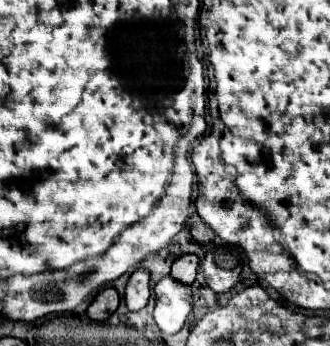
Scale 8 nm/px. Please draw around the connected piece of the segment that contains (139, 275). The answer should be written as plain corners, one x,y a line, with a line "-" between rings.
139,268
131,274
125,288
125,302
129,310
141,310
147,306
151,288
149,288
149,270

